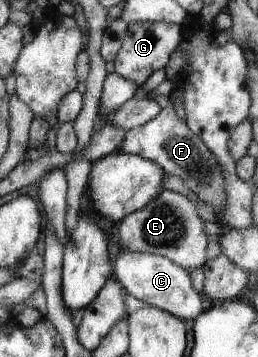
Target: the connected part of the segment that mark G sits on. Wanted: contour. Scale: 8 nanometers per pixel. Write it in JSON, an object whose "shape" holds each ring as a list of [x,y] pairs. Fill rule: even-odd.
{"shape":[[[166,21],[127,23],[120,48],[113,58],[114,73],[141,86],[154,70],[164,69],[169,54],[183,40],[182,32],[181,25],[168,24]]]}

